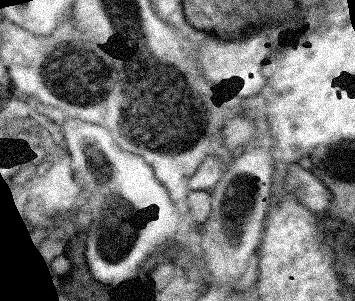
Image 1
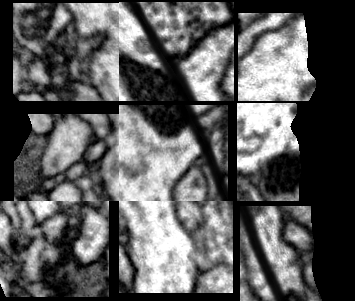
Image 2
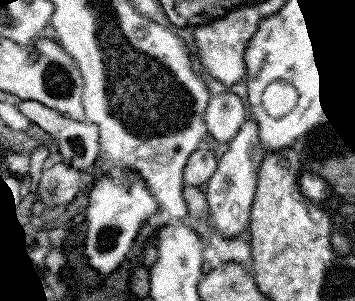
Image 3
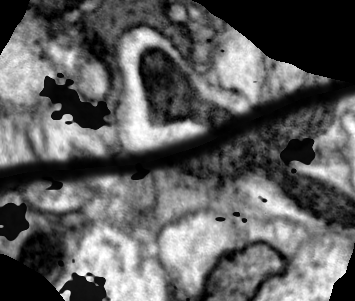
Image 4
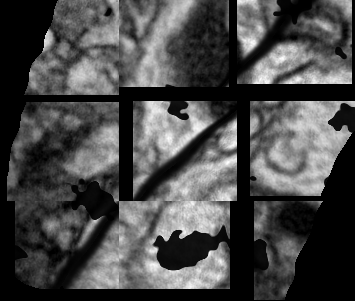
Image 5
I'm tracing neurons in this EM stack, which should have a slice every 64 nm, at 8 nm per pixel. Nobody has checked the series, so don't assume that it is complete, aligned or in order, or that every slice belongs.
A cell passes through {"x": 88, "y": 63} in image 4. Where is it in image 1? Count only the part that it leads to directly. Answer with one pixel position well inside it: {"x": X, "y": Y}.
{"x": 160, "y": 278}

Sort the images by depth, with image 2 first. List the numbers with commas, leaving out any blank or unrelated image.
2, 5, 3, 1, 4

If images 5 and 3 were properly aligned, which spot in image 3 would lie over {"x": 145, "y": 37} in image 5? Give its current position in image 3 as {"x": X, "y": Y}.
{"x": 88, "y": 113}

